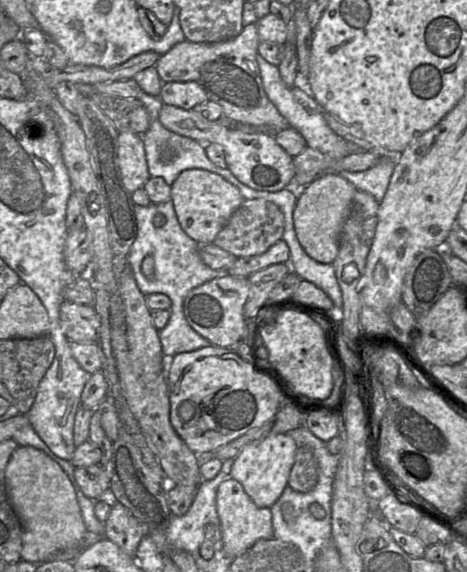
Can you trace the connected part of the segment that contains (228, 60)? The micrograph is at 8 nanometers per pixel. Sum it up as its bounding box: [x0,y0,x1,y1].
[155,23,290,131]

